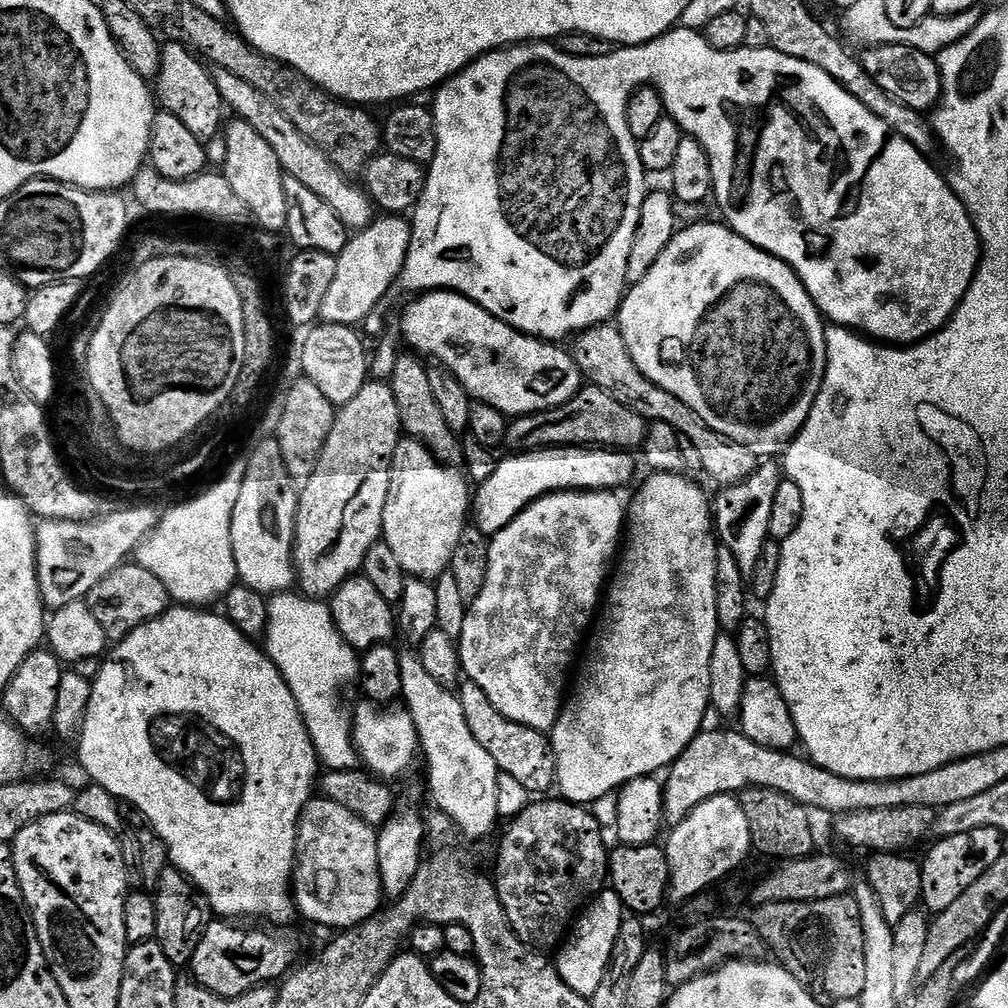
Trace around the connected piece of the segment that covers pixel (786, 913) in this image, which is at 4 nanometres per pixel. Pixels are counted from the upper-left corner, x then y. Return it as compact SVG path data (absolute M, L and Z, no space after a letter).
M851 895L801 904L770 902L755 910L750 919L764 939L765 949L776 955L773 957L802 982L806 991L829 1002L860 999L862 986L866 986L866 950L860 911Z

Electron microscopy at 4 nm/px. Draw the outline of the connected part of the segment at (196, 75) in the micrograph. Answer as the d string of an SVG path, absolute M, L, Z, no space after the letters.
M165 43L160 49L160 73L154 81L154 92L158 97L159 107L174 114L174 118L180 119L194 134L194 138L211 142L215 136L217 139L221 135L222 125L226 120L224 100L218 94L215 75L195 52L183 43L175 43Z

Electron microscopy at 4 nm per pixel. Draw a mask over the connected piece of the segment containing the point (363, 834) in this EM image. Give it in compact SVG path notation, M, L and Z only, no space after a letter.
M309 800L300 815L296 866L290 877L295 911L316 924L336 928L332 930L354 928L377 915L382 908L377 835L373 825L333 800Z

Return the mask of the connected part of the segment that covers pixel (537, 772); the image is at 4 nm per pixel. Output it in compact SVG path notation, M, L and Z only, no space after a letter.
M465 679L459 688L458 697L466 723L482 749L494 758L499 771L522 782L522 786L529 794L551 793L548 791L553 791L556 782L556 759L552 753L551 739L543 732L534 730L530 726L522 726L503 716L472 680Z

